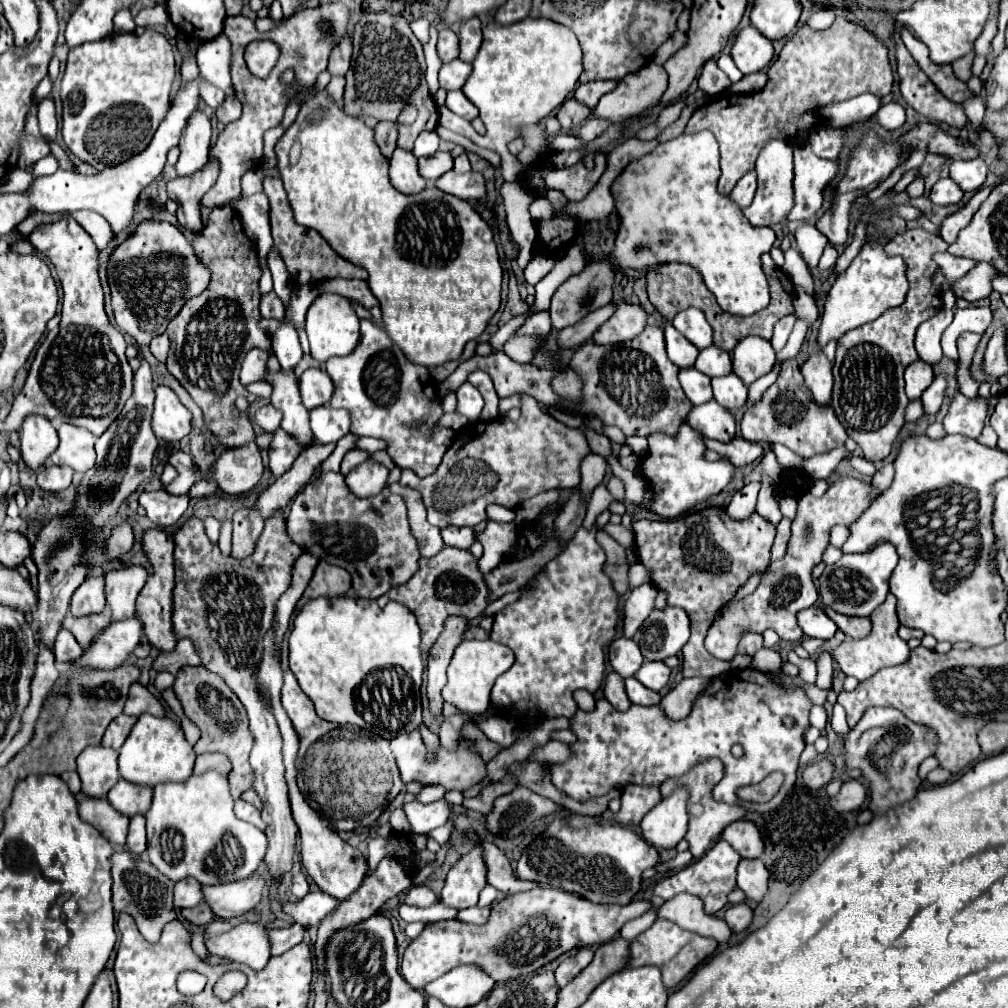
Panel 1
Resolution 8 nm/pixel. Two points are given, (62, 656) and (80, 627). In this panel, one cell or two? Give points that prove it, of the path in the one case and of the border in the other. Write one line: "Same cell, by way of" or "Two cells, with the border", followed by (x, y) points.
Two cells, with the border (62, 628), (69, 630), (74, 635), (74, 638), (76, 638), (76, 640), (78, 641), (78, 644), (80, 644), (80, 646), (84, 649)

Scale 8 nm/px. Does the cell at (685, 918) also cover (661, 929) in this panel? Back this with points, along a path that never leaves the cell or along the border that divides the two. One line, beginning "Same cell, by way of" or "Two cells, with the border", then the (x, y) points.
Two cells, with the border (658, 918), (665, 918), (670, 920), (670, 922), (675, 922), (680, 928), (695, 932), (700, 936), (715, 938), (719, 944)

